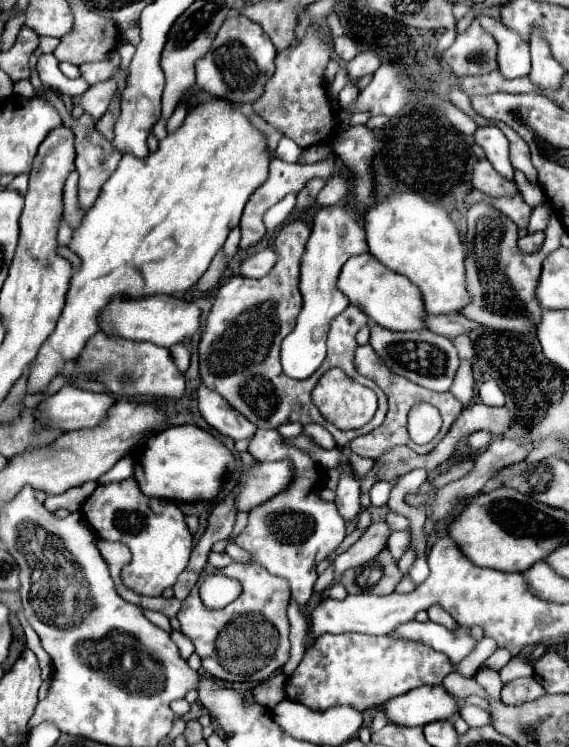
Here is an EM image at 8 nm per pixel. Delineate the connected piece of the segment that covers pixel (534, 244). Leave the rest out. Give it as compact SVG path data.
M538 231L538 233L528 233L526 237L522 237L518 241L518 247L524 251L524 253L534 253L542 247L542 241L544 241L544 233Z

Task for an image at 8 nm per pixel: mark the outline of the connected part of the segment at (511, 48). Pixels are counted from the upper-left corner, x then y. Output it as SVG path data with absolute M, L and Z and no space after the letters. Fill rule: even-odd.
M478 15L484 29L498 41L498 67L506 79L524 77L530 73L528 43L510 27L504 27L500 19Z

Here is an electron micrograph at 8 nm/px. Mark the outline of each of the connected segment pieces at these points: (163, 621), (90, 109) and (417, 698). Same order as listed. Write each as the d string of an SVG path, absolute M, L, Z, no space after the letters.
M144 611L144 615L146 615L154 625L158 625L158 627L162 627L164 631L172 633L172 627L170 627L170 621L168 621L166 615L162 615L162 613L158 613L158 611Z
M108 79L108 81L100 81L96 85L92 85L82 97L74 97L72 101L78 103L88 115L92 115L96 121L106 113L114 93L118 89L116 79Z
M422 685L400 697L388 699L380 711L386 713L388 723L424 727L432 721L450 719L458 711L458 703L446 693L444 687Z

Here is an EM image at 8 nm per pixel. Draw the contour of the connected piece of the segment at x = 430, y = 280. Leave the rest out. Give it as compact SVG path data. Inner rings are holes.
M394 191L364 215L370 255L394 273L408 277L422 293L428 313L456 313L468 303L464 247L450 213L416 193Z

